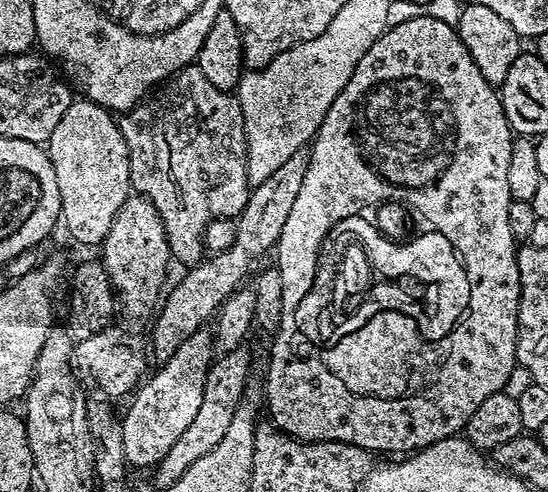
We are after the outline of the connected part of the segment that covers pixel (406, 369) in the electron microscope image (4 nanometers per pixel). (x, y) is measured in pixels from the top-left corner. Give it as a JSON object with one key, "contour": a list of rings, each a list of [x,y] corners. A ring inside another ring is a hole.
{"contour":[[[413,16],[410,20],[401,20],[385,29],[385,33],[375,41],[359,58],[347,86],[339,90],[335,102],[325,115],[325,121],[311,141],[307,175],[303,178],[299,195],[291,206],[287,223],[283,225],[283,234],[279,234],[275,249],[275,266],[279,270],[283,290],[299,290],[299,268],[311,268],[311,280],[315,277],[313,260],[317,260],[317,244],[327,244],[329,232],[336,229],[339,221],[364,213],[381,202],[385,210],[392,210],[395,206],[402,206],[408,218],[431,218],[437,226],[437,232],[454,246],[461,261],[457,263],[463,270],[403,270],[393,268],[395,260],[385,260],[385,314],[399,314],[413,322],[415,332],[385,332],[385,404],[361,404],[361,400],[353,400],[353,393],[339,382],[332,382],[333,376],[322,368],[313,364],[313,372],[309,368],[289,368],[289,372],[272,372],[268,367],[264,369],[263,404],[269,407],[268,419],[274,427],[280,428],[289,436],[297,440],[311,442],[347,442],[351,446],[359,446],[370,454],[377,452],[401,452],[397,454],[412,454],[422,448],[431,446],[448,436],[458,435],[464,429],[465,423],[479,410],[480,404],[491,394],[505,391],[507,378],[511,378],[511,370],[518,367],[517,362],[517,315],[519,314],[519,266],[517,265],[518,245],[511,234],[511,226],[507,223],[510,195],[507,190],[507,166],[511,162],[511,146],[515,139],[513,127],[507,122],[507,114],[503,114],[503,106],[498,89],[479,74],[479,66],[475,66],[475,58],[463,46],[456,27],[437,16]]]}

